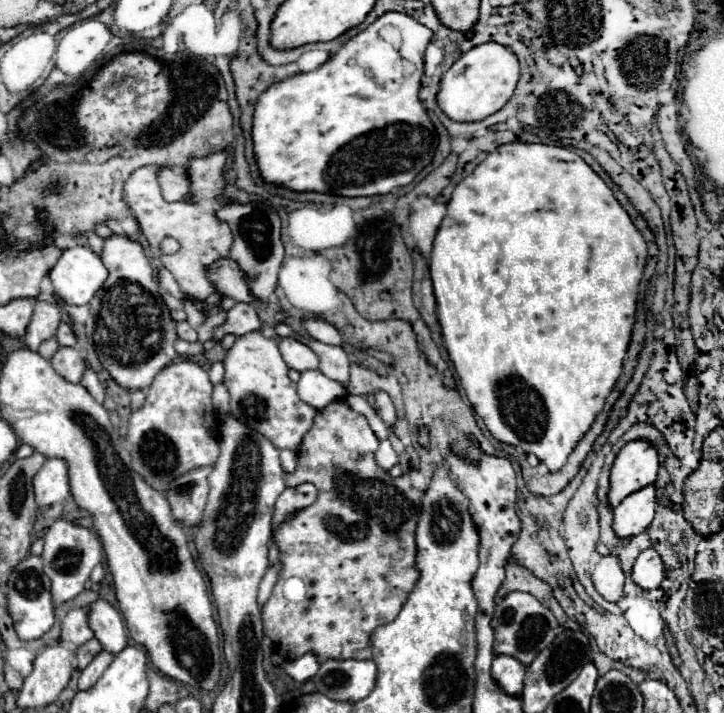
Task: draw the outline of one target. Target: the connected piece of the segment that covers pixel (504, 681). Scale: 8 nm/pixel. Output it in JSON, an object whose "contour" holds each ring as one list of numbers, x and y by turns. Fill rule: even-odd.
{"contour":[[497,655,493,659,491,675,498,688,508,696,520,696,522,694,522,680,524,680,526,668,515,658,506,655]]}

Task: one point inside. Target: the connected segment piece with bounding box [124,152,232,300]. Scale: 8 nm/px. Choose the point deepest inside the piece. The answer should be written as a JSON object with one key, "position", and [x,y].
{"position":[202,238]}

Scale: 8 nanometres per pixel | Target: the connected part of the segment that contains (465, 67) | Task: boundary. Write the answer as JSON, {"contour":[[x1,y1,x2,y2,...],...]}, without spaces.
{"contour":[[496,42,480,44,462,54,442,76,436,102,440,110,454,122,478,122,498,112,514,94,520,78,520,66,516,54]]}

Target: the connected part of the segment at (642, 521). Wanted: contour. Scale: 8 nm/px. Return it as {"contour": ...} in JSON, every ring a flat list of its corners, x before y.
{"contour":[[646,486,628,498,622,500,618,508,614,508,614,520,612,528,618,538,630,538,640,532,644,532,652,518,654,518,654,508,656,508,656,496,654,496,654,486]]}

